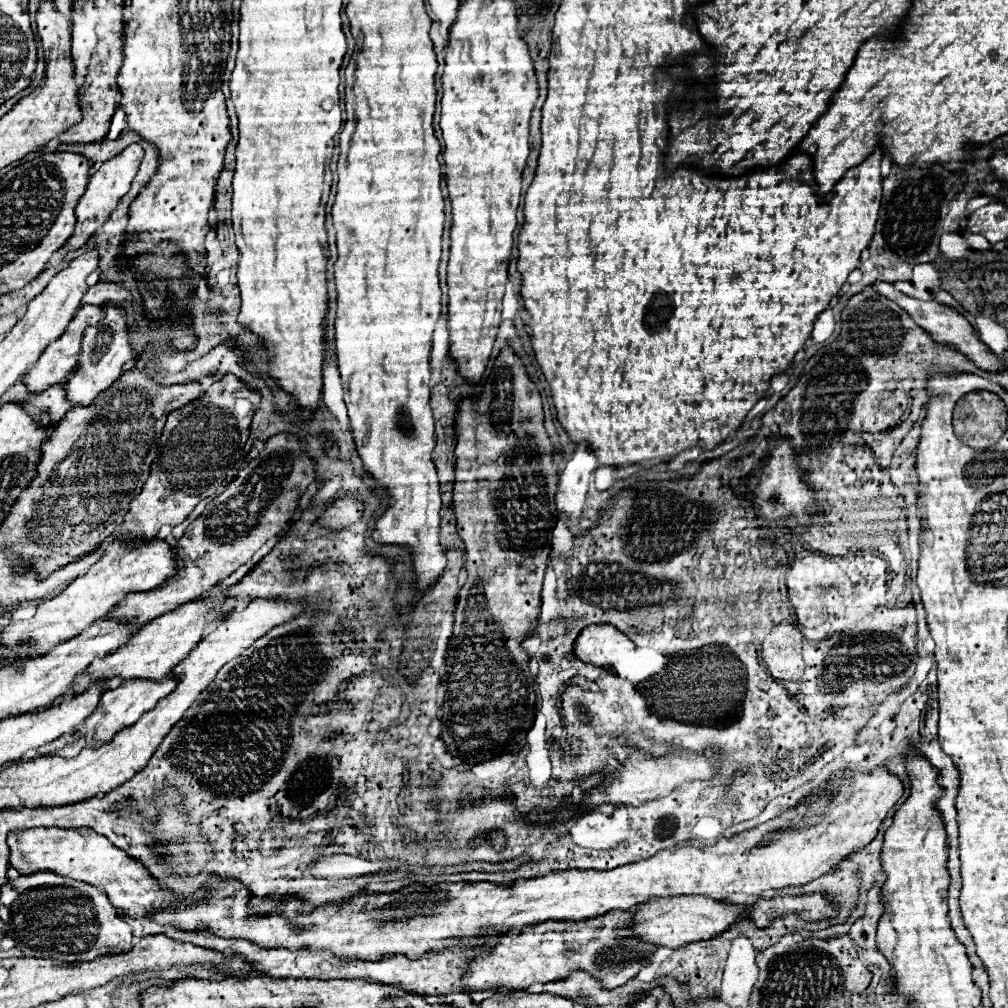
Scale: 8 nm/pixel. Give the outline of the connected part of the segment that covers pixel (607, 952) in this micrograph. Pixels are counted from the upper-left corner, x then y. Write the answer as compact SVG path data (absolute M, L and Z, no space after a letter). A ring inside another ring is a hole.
M610 911L604 917L584 919L584 921L544 921L522 929L520 933L504 935L504 943L496 945L484 955L476 957L462 979L464 985L474 991L492 991L496 987L508 989L528 989L532 983L548 983L558 979L568 979L574 971L586 971L600 981L602 989L616 989L636 977L656 945L636 941L634 937L624 937L620 929L632 923L632 911L624 915L620 911Z

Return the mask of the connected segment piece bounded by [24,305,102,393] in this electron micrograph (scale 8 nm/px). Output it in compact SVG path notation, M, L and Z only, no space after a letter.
M84 305L78 309L78 313L74 315L74 319L68 323L68 329L64 331L64 335L54 341L44 353L42 357L38 359L38 363L24 375L24 383L28 387L30 393L42 393L46 391L48 387L56 385L56 383L64 383L68 379L68 375L72 373L78 357L80 357L80 343L82 343L82 335L84 335L84 329L90 327L90 325L96 325L100 321L100 315L102 315L102 309L96 307L96 305Z

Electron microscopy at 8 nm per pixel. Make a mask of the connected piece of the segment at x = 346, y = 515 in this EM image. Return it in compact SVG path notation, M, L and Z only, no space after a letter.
M342 497L322 513L320 525L328 529L344 529L362 519L362 509L364 509L362 503L354 501L352 497Z

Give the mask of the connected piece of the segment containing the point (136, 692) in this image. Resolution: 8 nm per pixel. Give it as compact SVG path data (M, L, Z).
M166 677L162 683L144 681L144 679L130 679L130 681L124 681L124 683L122 683L120 687L116 687L116 689L104 691L102 697L100 697L100 701L98 701L96 711L80 725L78 735L84 737L86 747L100 747L100 745L112 741L112 737L114 737L120 729L134 725L146 711L154 709L160 699L168 697L168 693L172 693L174 685L176 685L176 679L170 679L170 677Z

